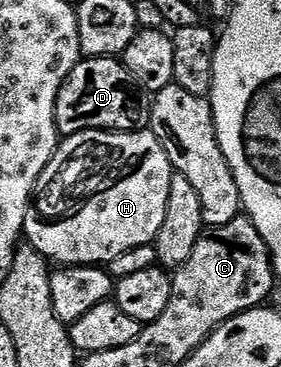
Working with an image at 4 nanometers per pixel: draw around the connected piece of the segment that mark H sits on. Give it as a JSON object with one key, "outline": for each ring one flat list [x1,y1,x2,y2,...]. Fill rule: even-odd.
{"outline":[[153,144,153,152,149,152,149,160,141,164,141,172,133,176,133,180,125,180,125,184,117,184,117,188,109,188,105,196,97,196,89,208,85,208,76,219,59,224,44,224,28,212,25,216,24,239,33,245,39,254,57,266,71,264,95,264,107,266,123,250,135,250,135,246,153,244,159,234,159,226,163,226,163,214,167,214,167,194,171,194,171,178,175,175,173,163,167,158,161,144]]}

